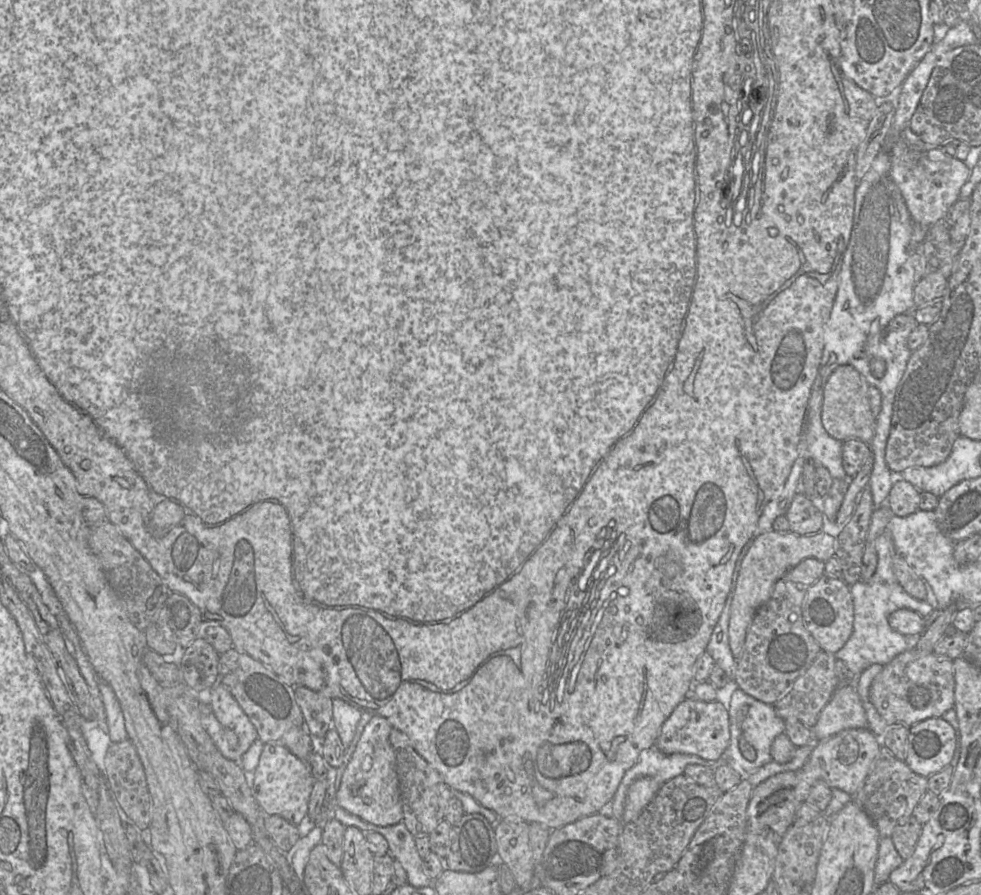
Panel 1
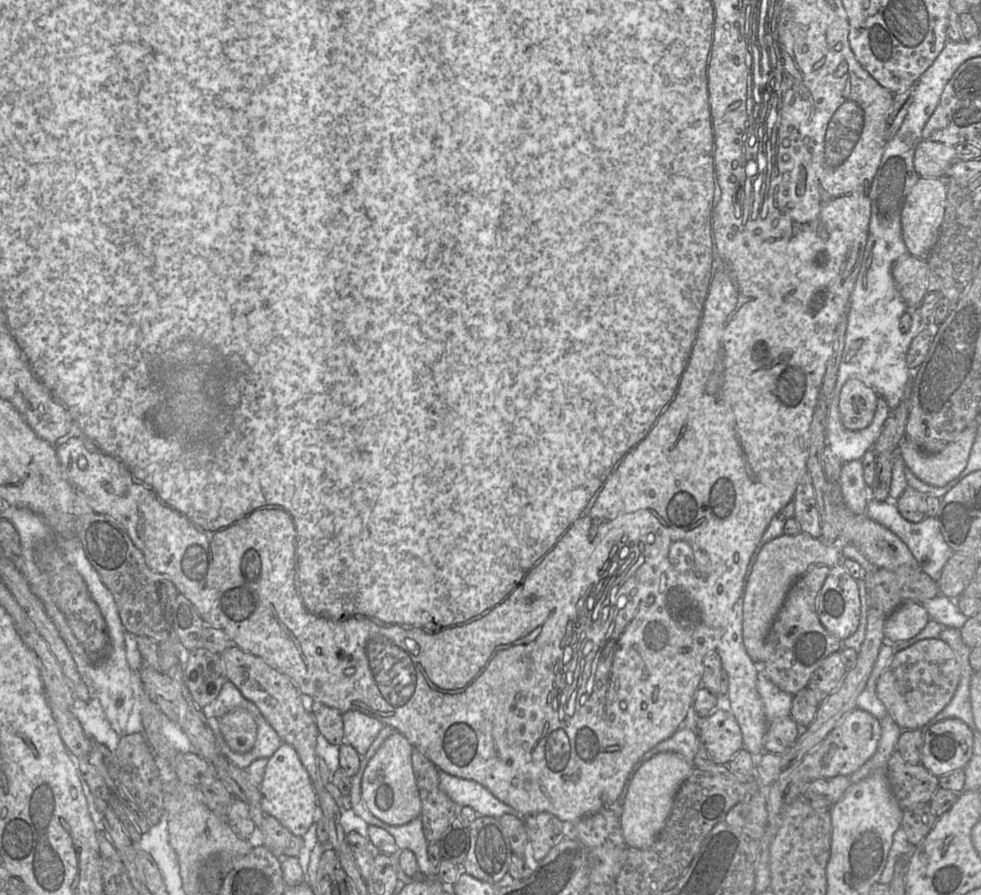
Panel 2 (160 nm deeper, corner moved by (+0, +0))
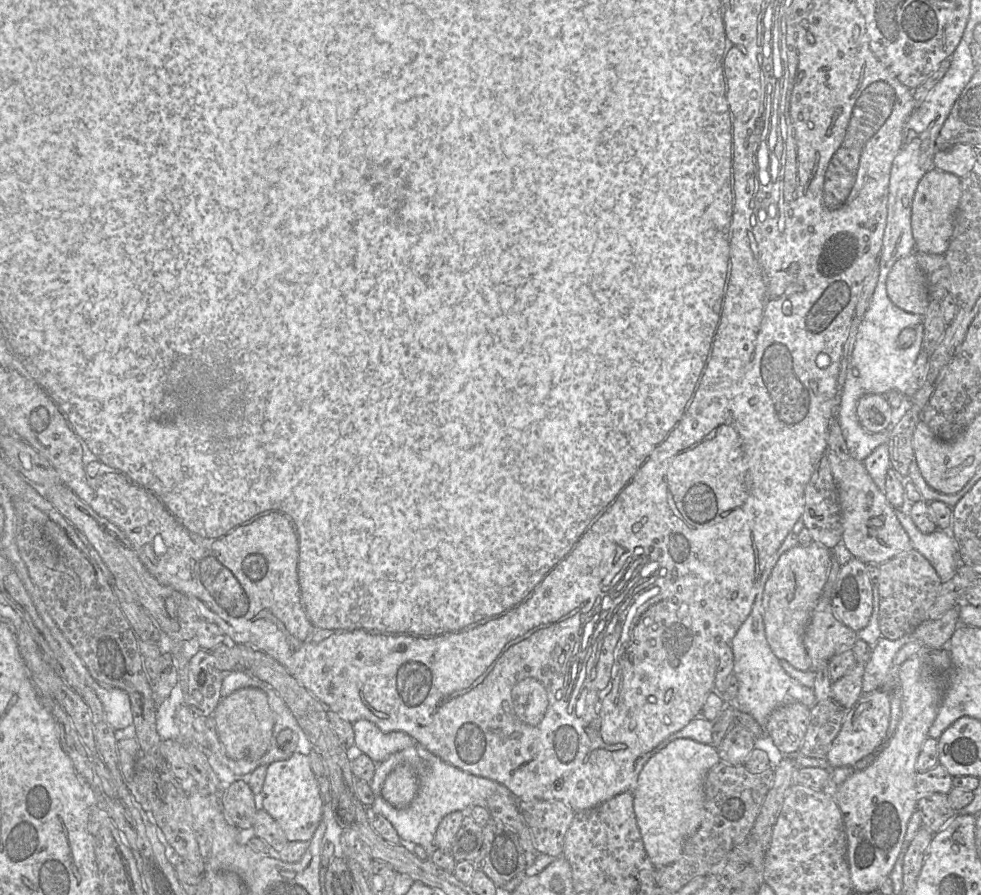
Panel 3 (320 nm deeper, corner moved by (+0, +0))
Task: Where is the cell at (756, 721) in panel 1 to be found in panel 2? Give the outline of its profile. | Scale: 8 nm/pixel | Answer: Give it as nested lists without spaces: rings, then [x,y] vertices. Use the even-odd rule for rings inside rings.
[[[764,672],[758,673],[757,690],[763,701],[767,724],[790,715],[794,695],[774,685]]]

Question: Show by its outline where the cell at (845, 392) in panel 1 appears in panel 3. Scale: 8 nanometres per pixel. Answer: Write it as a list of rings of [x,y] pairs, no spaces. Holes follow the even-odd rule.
[[[865,394],[858,400],[856,413],[865,430],[878,433],[890,426],[892,410],[886,396]]]

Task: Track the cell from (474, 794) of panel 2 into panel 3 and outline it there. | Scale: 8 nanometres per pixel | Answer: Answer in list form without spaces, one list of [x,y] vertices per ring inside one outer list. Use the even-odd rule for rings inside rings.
[[[419,744],[405,748],[399,752],[391,754],[383,762],[377,764],[373,779],[369,782],[369,786],[375,796],[373,805],[371,806],[376,812],[382,814],[395,828],[398,835],[401,838],[401,842],[409,845],[420,845],[427,852],[431,858],[433,852],[438,849],[435,843],[435,833],[441,820],[449,813],[454,811],[468,812],[472,807],[476,805],[485,805],[485,801],[488,797],[496,794],[502,794],[507,796],[514,796],[505,786],[490,780],[488,778],[469,774],[461,769],[458,769],[451,764],[441,760],[436,755],[429,752],[427,749]],[[423,763],[428,765],[427,770],[423,769]],[[400,764],[410,764],[416,771],[419,779],[419,790],[413,801],[404,808],[396,808],[388,803],[381,795],[381,789],[385,782],[385,779],[389,773]]]

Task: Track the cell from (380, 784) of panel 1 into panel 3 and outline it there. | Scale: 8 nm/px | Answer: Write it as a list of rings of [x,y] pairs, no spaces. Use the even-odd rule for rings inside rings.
[[[410,764],[396,766],[387,776],[381,789],[382,797],[396,808],[408,806],[419,790],[419,779]]]

